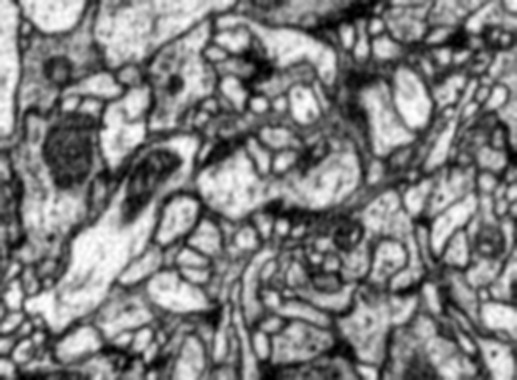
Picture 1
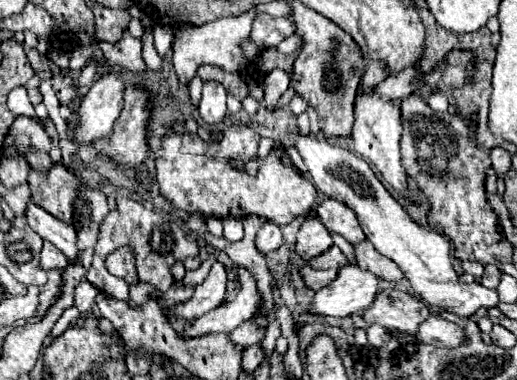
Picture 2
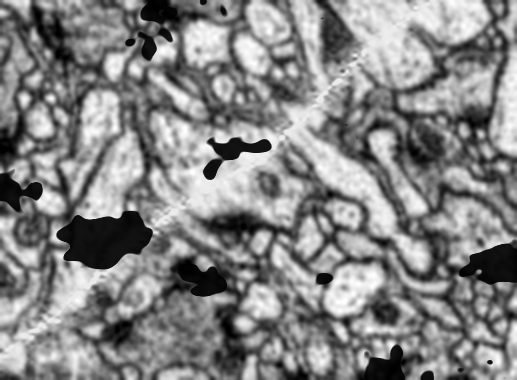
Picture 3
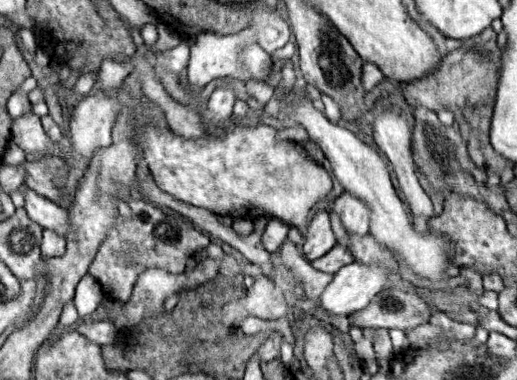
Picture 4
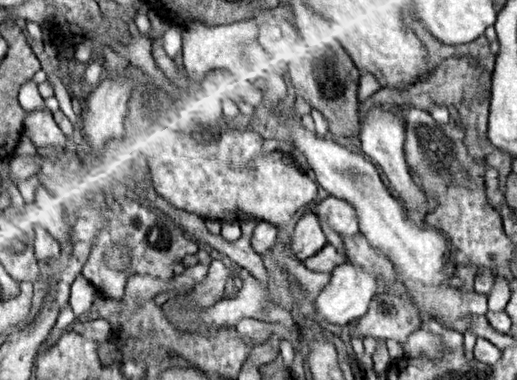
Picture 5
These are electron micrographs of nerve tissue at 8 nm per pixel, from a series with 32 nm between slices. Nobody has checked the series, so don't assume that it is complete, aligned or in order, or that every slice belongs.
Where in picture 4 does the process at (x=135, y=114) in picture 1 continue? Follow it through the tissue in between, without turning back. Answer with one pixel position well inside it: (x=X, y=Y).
(x=392, y=135)

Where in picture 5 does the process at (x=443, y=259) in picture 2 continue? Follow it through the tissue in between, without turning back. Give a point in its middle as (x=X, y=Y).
(x=418, y=254)

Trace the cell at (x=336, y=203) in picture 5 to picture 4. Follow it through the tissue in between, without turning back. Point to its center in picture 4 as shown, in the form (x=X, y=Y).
(x=356, y=217)

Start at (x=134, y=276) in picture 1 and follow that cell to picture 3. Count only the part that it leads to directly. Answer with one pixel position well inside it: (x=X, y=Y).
(x=356, y=246)

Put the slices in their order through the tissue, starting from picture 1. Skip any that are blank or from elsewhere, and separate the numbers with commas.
1, 2, 5, 4, 3

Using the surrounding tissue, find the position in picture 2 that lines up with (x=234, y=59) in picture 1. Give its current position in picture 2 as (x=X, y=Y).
(x=273, y=52)

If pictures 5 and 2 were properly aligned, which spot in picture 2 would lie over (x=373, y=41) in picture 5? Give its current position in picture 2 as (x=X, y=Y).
(x=381, y=30)

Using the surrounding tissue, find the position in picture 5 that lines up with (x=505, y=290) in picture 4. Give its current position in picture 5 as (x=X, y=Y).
(x=495, y=294)

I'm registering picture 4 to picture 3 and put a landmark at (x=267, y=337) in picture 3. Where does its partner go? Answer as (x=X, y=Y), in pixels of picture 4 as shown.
(x=269, y=334)

